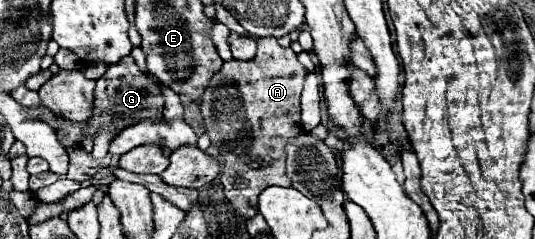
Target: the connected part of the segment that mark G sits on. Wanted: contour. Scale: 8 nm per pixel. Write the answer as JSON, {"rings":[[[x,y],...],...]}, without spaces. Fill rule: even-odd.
{"rings":[[[132,56],[124,58],[124,62],[116,66],[108,66],[108,72],[96,80],[96,102],[94,102],[94,114],[92,122],[84,122],[84,126],[76,126],[72,122],[62,122],[62,128],[56,130],[58,140],[68,146],[68,144],[80,144],[84,130],[94,130],[94,136],[98,134],[100,128],[108,128],[114,134],[120,130],[140,122],[140,120],[162,120],[162,110],[164,110],[164,96],[156,84],[150,82],[146,74],[142,74],[134,62]]]}

